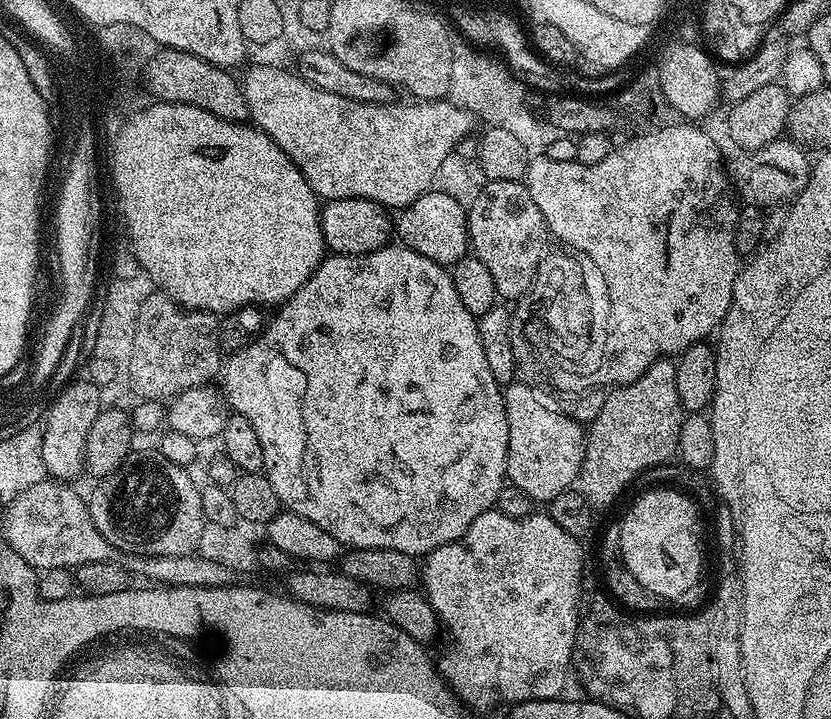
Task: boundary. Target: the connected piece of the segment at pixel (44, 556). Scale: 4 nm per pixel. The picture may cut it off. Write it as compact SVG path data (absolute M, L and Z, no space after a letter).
M43 478L37 484L32 484L21 491L11 502L13 504L4 512L2 539L14 550L18 550L18 554L22 554L22 558L26 558L26 562L31 568L37 570L46 568L75 570L86 562L119 561L121 559L122 554L118 549L110 542L106 542L106 538L102 538L98 526L94 526L94 518L88 509L88 500L85 497L80 497L67 483Z

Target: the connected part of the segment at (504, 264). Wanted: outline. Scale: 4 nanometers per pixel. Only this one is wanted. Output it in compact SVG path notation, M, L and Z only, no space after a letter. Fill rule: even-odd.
M488 180L480 184L480 192L471 197L472 205L467 205L468 242L471 255L478 258L494 274L494 286L497 297L516 300L528 287L533 287L536 271L545 259L544 247L549 247L550 233L548 223L538 210L538 202L530 198L530 190L518 180Z

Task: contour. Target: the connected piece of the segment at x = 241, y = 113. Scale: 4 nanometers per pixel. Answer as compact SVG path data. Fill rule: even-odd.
M164 48L151 59L154 65L151 66L145 84L156 100L171 97L173 104L193 104L210 114L220 116L223 120L244 122L249 119L244 89L241 81L237 77L236 80L232 77L235 75L231 71L214 66L194 54L177 48Z

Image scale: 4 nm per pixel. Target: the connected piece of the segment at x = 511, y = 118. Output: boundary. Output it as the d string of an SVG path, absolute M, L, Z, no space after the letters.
M472 50L468 56L468 64L453 60L450 64L447 99L482 120L488 120L489 125L509 131L524 146L529 157L539 158L545 155L551 143L570 134L549 123L545 117L538 118L534 115L528 108L528 90L520 82L522 80L503 61L491 56L493 55L488 52Z

